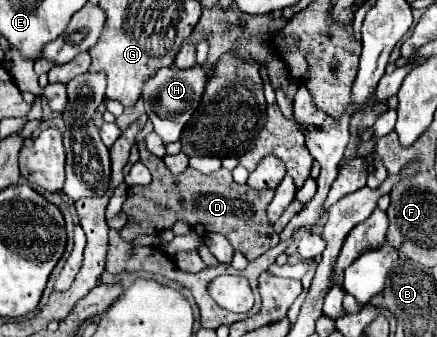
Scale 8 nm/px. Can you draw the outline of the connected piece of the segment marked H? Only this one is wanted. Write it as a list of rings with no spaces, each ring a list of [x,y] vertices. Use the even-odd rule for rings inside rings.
[[[195,65],[191,69],[177,69],[177,67],[165,67],[155,71],[145,83],[143,83],[143,93],[141,99],[145,101],[145,113],[153,121],[155,133],[165,141],[173,143],[181,137],[183,127],[191,119],[195,107],[201,103],[205,85],[209,75],[213,73],[213,67],[205,65]]]

